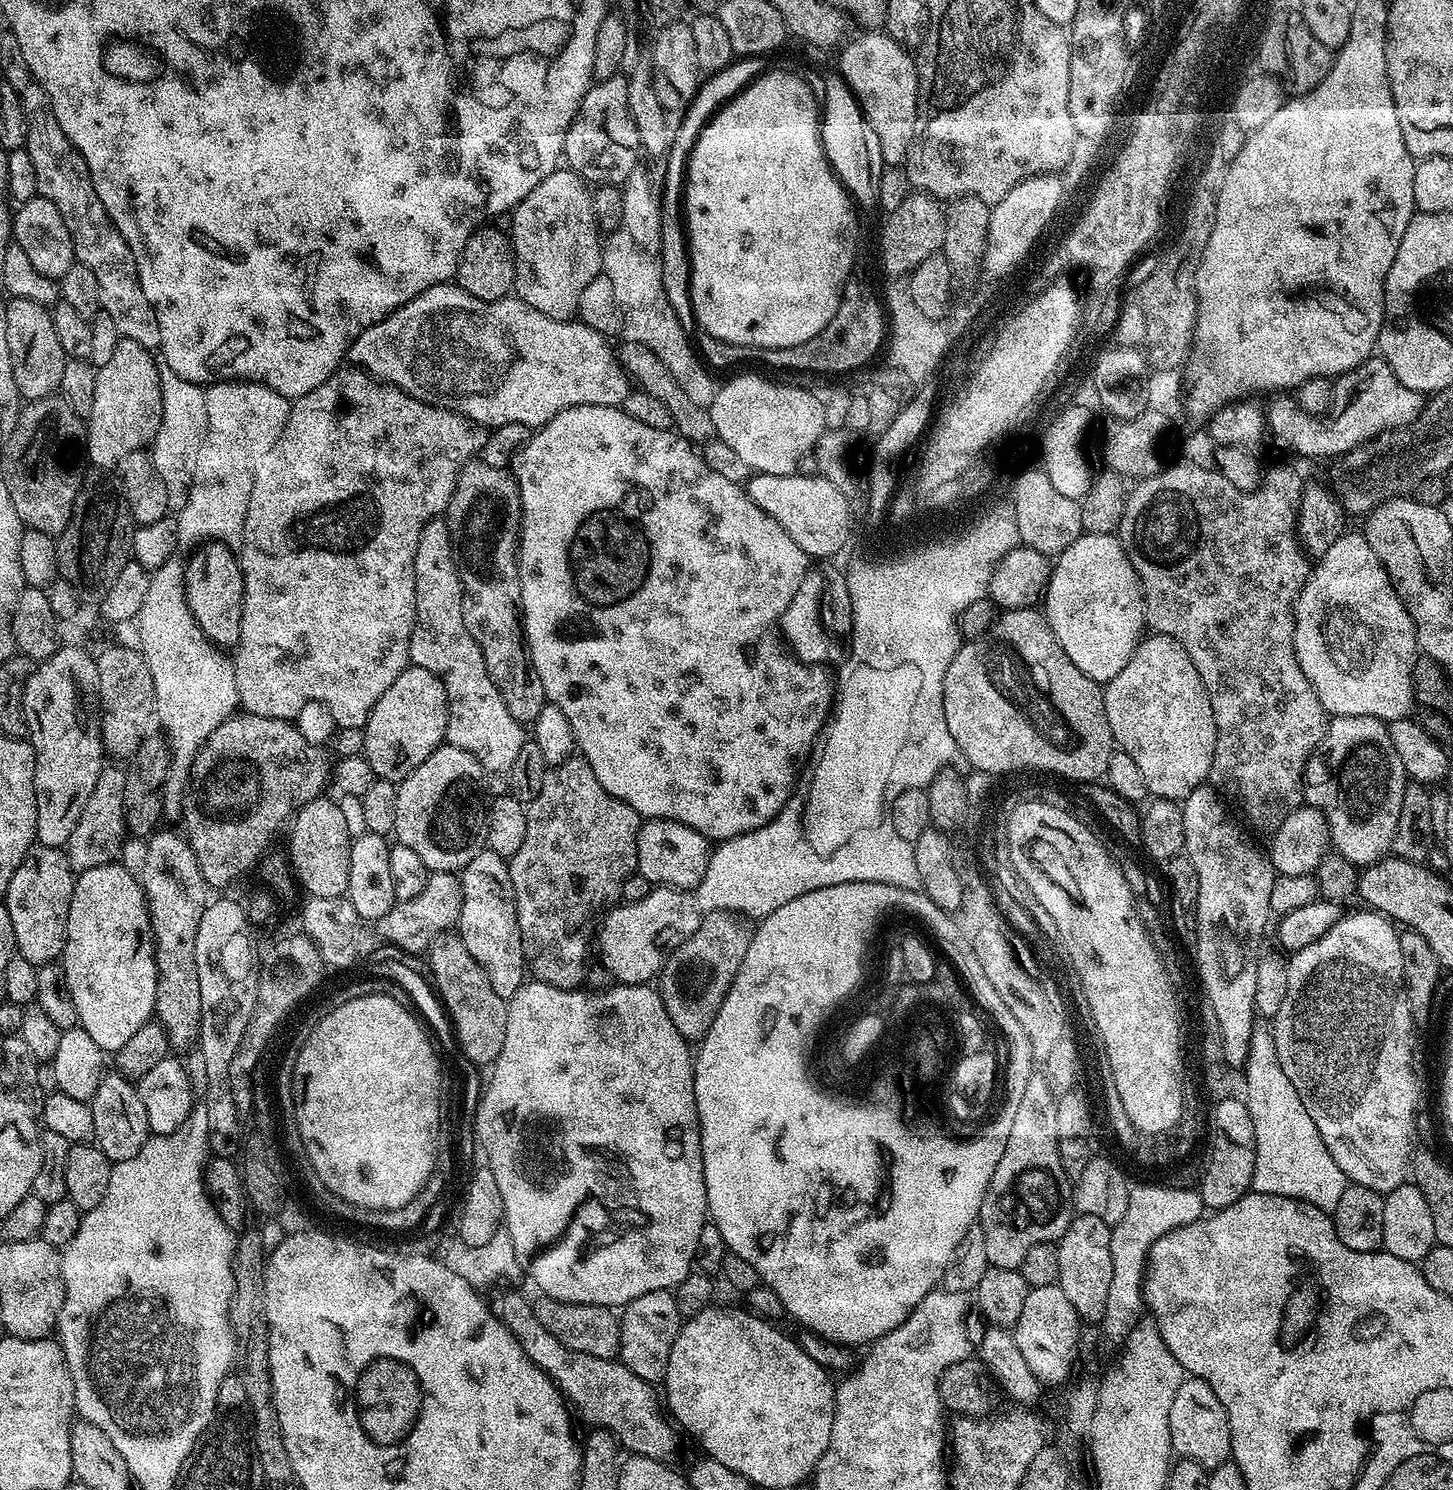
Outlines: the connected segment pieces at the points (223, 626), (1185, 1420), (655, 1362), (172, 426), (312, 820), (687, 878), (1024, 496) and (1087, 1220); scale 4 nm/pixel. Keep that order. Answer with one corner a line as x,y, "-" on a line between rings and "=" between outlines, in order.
205,542
186,560
184,589
190,610
209,640
217,646
234,646
240,633
244,579
237,553
219,542
=
1196,1376
1185,1378
1182,1386
1178,1386
1178,1394
1174,1394
1174,1403
1170,1405
1170,1442
1179,1459
1198,1462
1203,1468
1211,1470
1229,1463
1232,1439
1226,1410
1218,1402
1218,1394
=
654,1290
650,1294
642,1294
642,1298
634,1298
623,1305
618,1319
620,1321
618,1353
620,1363
634,1370
634,1374
638,1374
638,1378
642,1378
647,1384
659,1385
666,1374
670,1346
674,1346
674,1338
680,1332
682,1323
675,1295
668,1290
=
167,370
161,371
160,385
162,386
162,420
156,431
156,437
150,445
150,455
154,470
158,470
166,486
169,509
178,510
186,506
188,487
192,481
188,463
194,450
200,447
206,428
206,398
201,385
190,382
186,378
178,378
=
320,795
310,802
306,802
301,808
296,809
290,820
292,833
288,836
287,859
290,861
291,871
295,879
305,888
308,896
318,898
334,898
347,893
350,882
350,846
354,837
346,828
345,815
342,814
339,803
335,799
327,800
327,795
=
644,820
638,834
636,872
645,876
652,886
694,890
706,874
710,842
698,830
673,820
=
1042,470
1024,472
1017,478
1016,486
1014,482
1014,505
1018,518
1020,544
1025,548
1038,550
1049,558
1059,556
1066,550
1066,546
1073,544
1084,532
1079,503
1066,498
1066,494
1061,494
=
1094,1214
1073,1215
1066,1234
1055,1245
1058,1258
1058,1283
1062,1294
1070,1298
1070,1306
1080,1315
1085,1325
1099,1325
1106,1314
1106,1298
1109,1297
1110,1278
1114,1277
1110,1256
1111,1227

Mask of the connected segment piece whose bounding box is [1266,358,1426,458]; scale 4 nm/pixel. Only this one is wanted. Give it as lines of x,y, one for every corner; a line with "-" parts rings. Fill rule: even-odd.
1369,358
1335,381
1332,389
1332,408
1327,416
1308,416
1291,399
1278,400
1266,408
1266,428
1270,436
1276,439
1276,444
1280,448
1289,448
1300,456
1337,456
1340,458
1355,448
1359,448
1360,445
1376,439
1384,432
1395,432
1405,428
1407,424
1420,417
1425,403
1425,393
1410,390
1410,386
1402,386
1394,370
1390,370
1390,366
1383,358

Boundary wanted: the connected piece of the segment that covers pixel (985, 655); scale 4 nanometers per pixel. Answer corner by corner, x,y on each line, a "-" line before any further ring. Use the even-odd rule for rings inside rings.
1010,608
1001,611
985,636
961,643
959,650
950,662
950,670
946,670
944,709
946,710
946,726
950,726
950,734
956,743
956,751
961,757
965,756
973,764
971,767
975,771
990,773
993,769
1014,768
1016,770
1017,765
1029,765
1035,768
1037,772
1064,774
1068,782
1073,776
1091,776
1096,782
1107,773
1108,763
1114,751
1114,741
1110,722
1106,722
1104,688
1086,674
1082,674
1082,670
1078,670
1078,666
1074,666
1074,662
1070,662
1066,650
1062,650
1054,630
1048,625
1043,611
1036,608

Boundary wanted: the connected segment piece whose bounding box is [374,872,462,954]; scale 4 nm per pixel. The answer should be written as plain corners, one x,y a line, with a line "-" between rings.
433,872
428,877
422,894
409,900
397,900
396,904
381,920
375,921
374,927
380,934
381,941
393,944
404,952
427,953
428,947
438,938
438,934
457,927
462,910
462,886
459,875
455,872

